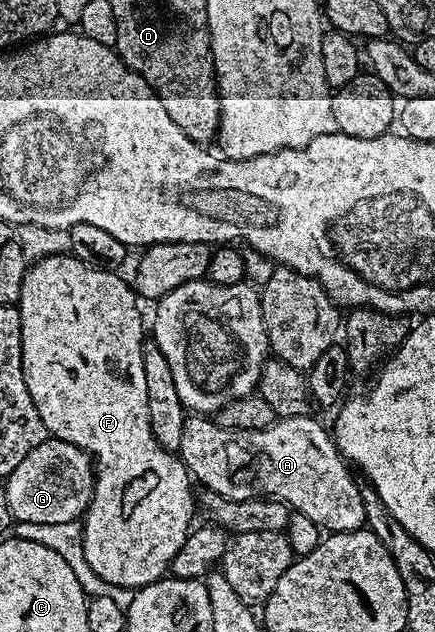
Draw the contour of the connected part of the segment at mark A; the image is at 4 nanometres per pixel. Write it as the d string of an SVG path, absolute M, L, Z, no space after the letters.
M313 415L282 417L261 429L231 429L231 437L235 441L235 449L247 449L251 453L251 462L247 465L255 465L255 469L251 469L251 477L263 485L263 489L259 489L262 496L285 502L298 516L303 515L327 533L348 533L364 528L367 516L358 482L353 481L352 470L340 455L328 428L326 431L315 418Z

